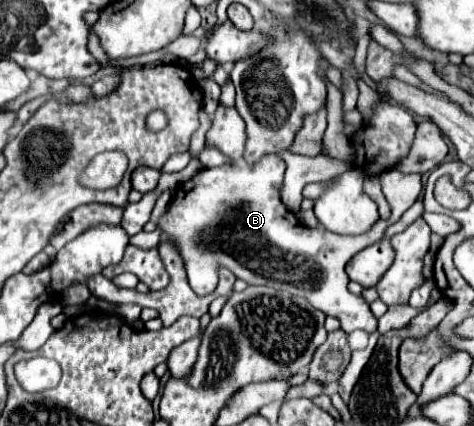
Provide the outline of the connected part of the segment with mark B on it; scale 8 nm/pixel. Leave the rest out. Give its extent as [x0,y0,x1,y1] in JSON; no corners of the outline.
[157,107,421,333]

